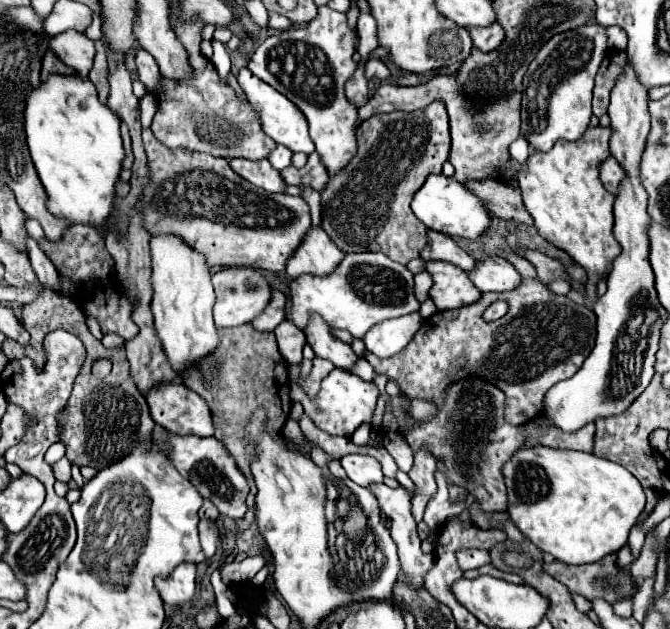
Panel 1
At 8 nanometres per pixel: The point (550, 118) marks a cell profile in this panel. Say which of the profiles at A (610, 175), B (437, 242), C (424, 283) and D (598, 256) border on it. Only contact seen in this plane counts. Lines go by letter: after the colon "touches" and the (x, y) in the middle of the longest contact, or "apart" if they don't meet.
A: apart
B: apart
C: apart
D: touches (559, 140)

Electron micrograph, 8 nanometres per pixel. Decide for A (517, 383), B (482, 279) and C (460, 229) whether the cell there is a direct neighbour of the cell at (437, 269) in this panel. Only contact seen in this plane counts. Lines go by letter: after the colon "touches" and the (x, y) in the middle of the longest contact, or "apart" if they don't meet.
A: touches (462, 306)
B: touches (472, 283)
C: apart

